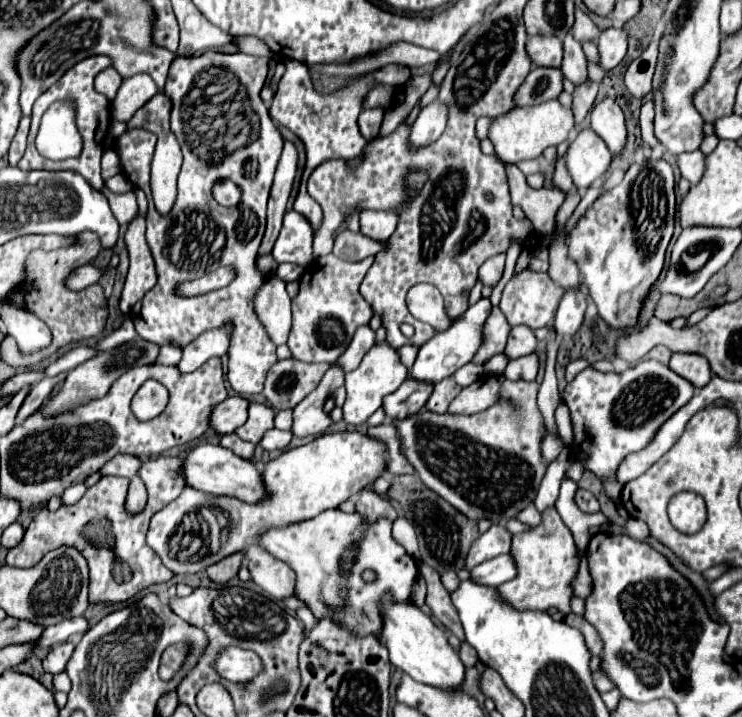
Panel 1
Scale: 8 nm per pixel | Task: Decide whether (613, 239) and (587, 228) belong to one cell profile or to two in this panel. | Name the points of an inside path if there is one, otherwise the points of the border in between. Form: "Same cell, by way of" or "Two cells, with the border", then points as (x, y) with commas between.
Same cell, by way of (587, 227)

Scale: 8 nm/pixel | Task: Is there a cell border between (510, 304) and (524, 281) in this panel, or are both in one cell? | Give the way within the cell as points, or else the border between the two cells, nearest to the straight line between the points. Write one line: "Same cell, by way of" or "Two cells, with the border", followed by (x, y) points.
Same cell, by way of (516, 291)

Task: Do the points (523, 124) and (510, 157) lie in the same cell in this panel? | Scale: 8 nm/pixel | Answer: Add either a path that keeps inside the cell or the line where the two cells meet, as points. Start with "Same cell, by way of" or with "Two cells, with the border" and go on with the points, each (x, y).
Same cell, by way of (510, 156)

